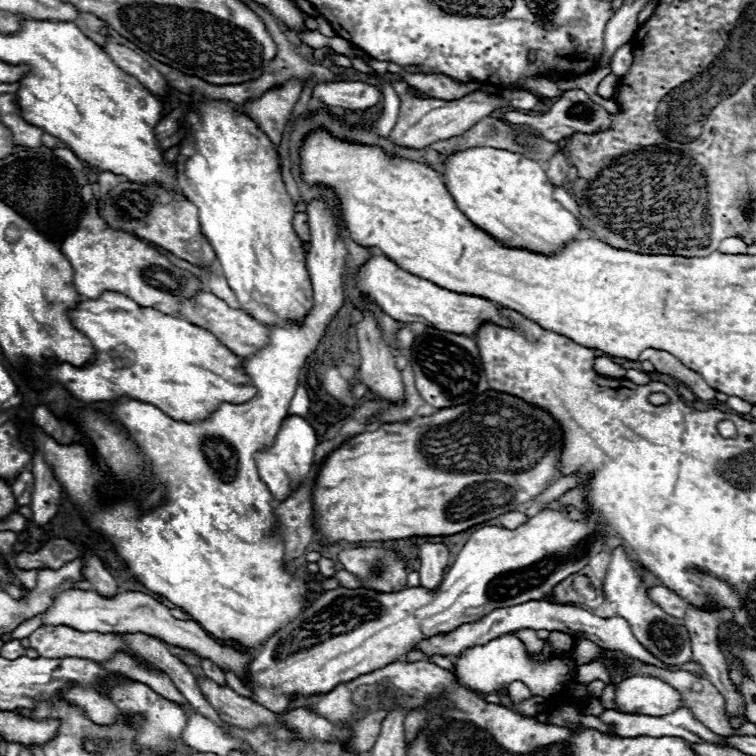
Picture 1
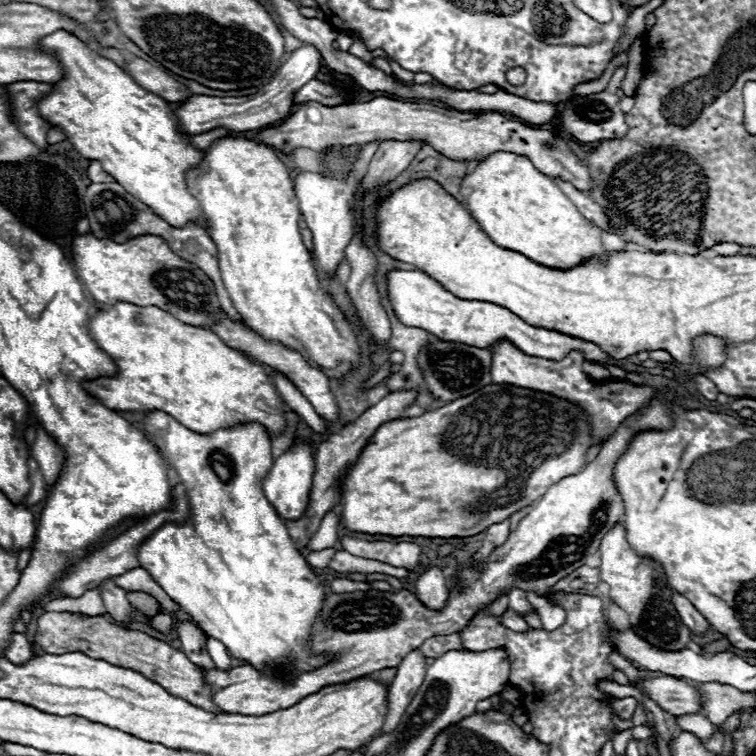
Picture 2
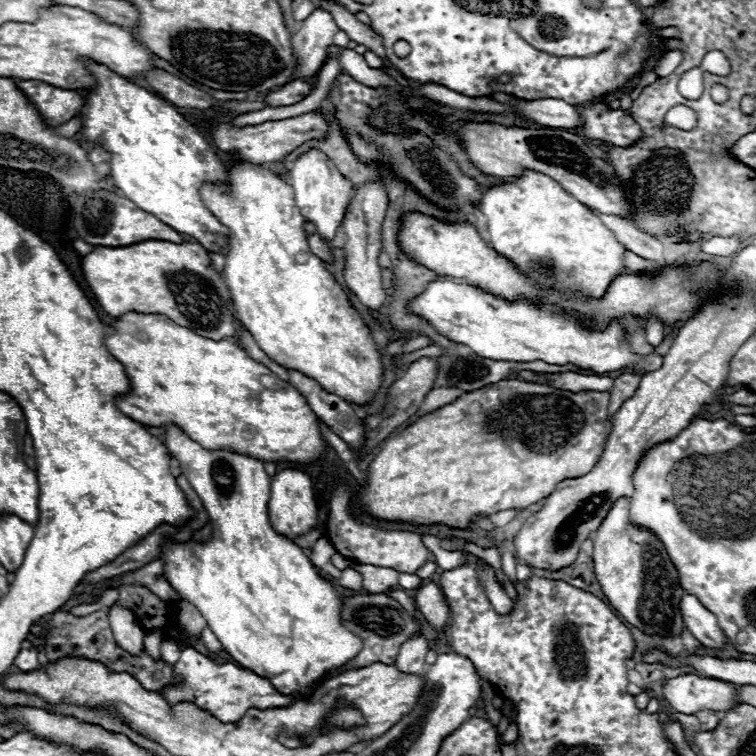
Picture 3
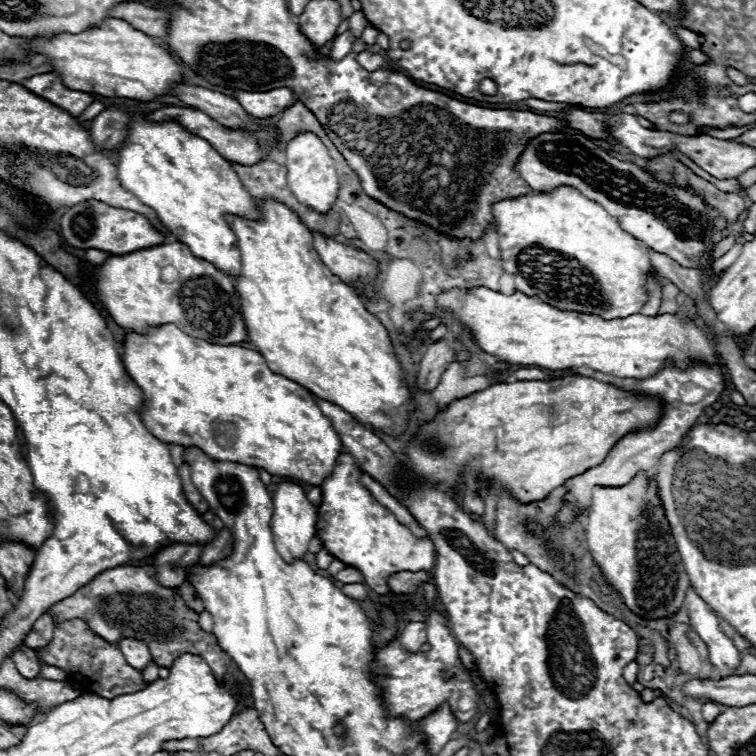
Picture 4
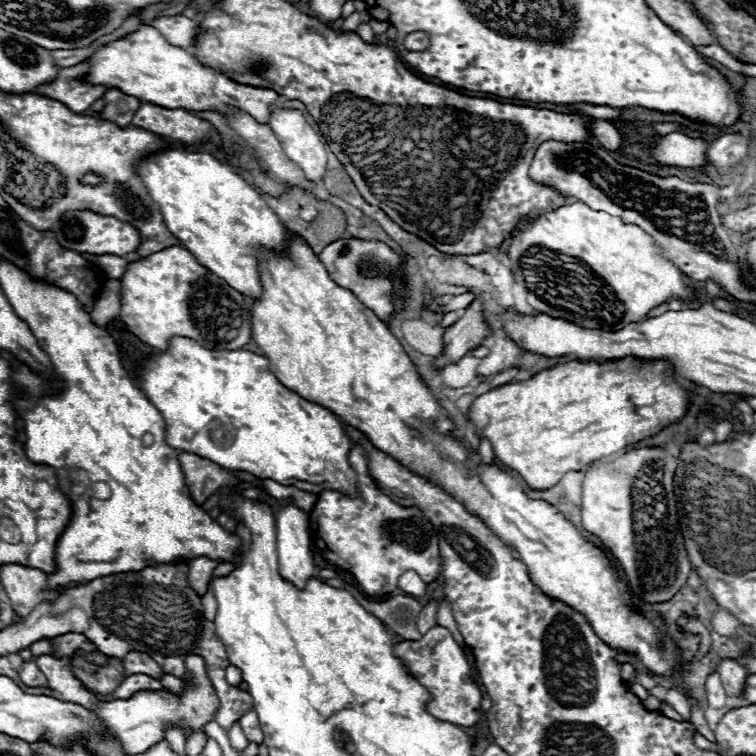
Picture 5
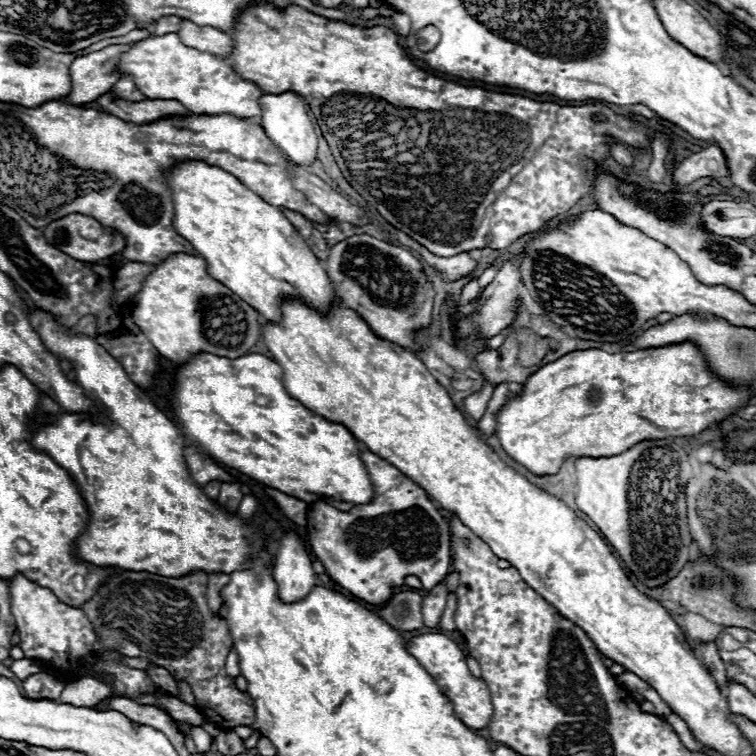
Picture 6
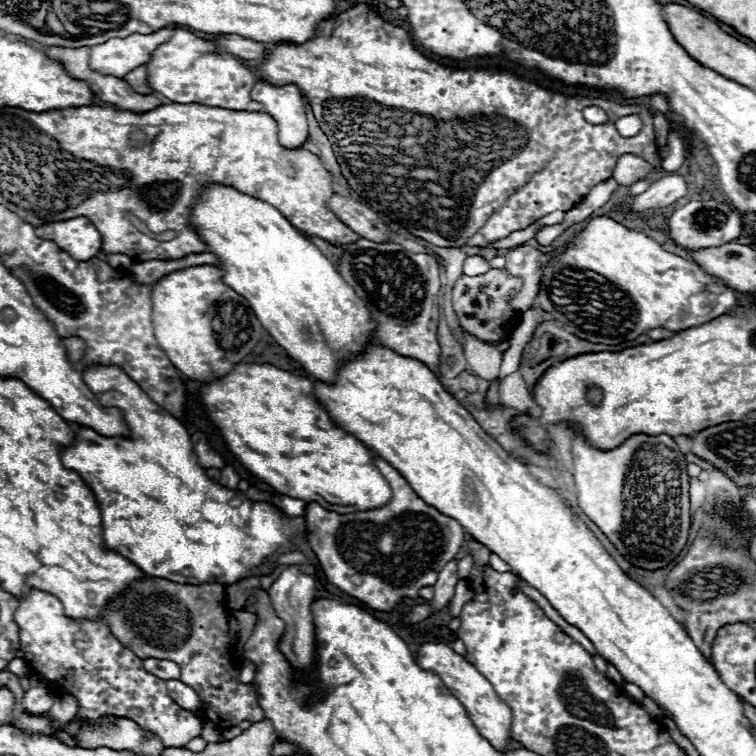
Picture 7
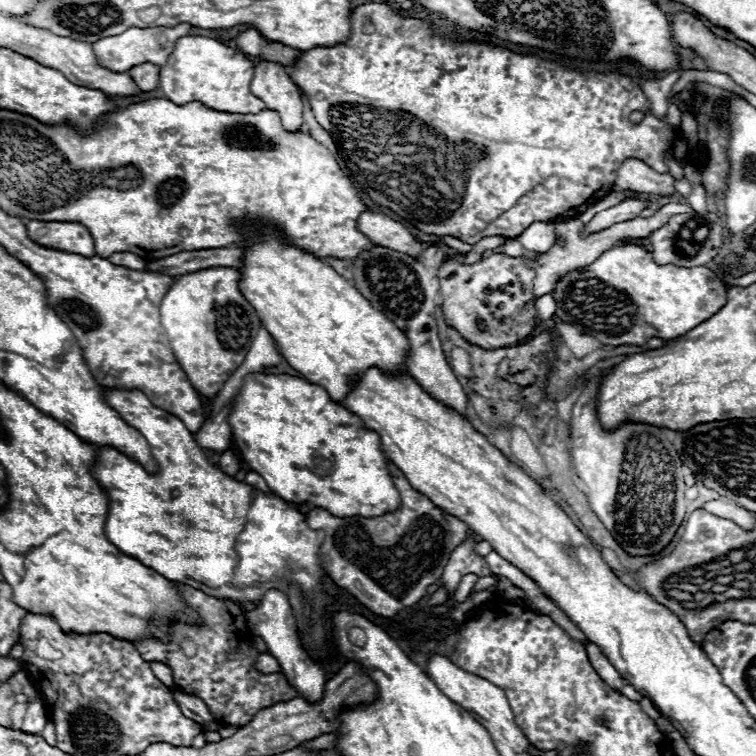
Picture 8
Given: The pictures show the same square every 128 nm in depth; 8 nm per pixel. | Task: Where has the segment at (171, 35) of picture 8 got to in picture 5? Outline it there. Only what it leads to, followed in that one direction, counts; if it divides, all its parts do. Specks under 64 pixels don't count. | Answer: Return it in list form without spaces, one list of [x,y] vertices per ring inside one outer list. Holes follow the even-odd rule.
[[[80,62],[76,66],[62,68],[58,78],[56,78],[56,82],[36,88],[36,94],[52,98],[52,100],[58,100],[64,106],[68,106],[72,112],[80,114],[86,108],[90,108],[92,102],[102,98],[104,92],[108,90],[102,84],[100,86],[84,84],[84,76],[86,76],[88,68],[90,68],[88,62]]]

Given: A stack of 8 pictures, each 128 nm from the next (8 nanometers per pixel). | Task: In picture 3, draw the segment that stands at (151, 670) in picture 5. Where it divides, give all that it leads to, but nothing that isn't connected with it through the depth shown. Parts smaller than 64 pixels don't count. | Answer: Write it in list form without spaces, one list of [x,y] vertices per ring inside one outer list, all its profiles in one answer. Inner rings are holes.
[[[112,606],[108,610],[108,618],[110,618],[110,628],[114,632],[118,646],[132,656],[140,656],[140,652],[144,650],[146,632],[138,626],[134,614],[120,606]]]

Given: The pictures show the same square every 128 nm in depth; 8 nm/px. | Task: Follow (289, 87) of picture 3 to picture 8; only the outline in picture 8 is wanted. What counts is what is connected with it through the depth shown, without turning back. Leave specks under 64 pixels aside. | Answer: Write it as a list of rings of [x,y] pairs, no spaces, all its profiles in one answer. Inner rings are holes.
[[[184,36],[176,42],[174,52],[168,56],[168,64],[160,68],[160,88],[170,102],[180,106],[188,102],[202,102],[218,112],[258,114],[266,108],[266,104],[250,92],[252,76],[254,62],[240,50],[224,46],[212,38]]]

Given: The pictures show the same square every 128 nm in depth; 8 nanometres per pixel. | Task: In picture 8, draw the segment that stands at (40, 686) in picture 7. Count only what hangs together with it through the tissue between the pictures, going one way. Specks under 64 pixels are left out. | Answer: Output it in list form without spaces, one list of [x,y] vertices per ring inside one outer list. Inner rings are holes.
[[[36,696],[32,702],[26,704],[26,716],[24,716],[24,722],[22,722],[22,732],[28,732],[28,734],[38,734],[46,722],[48,722],[48,714],[46,714],[46,706],[44,706],[44,700],[40,696]]]

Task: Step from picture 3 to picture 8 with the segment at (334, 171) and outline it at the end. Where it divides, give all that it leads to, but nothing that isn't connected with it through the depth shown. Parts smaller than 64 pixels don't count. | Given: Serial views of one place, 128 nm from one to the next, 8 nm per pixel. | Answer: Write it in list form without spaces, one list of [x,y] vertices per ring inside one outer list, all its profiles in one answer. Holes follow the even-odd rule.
[[[258,60],[252,78],[252,94],[280,114],[286,130],[298,130],[302,124],[302,92],[280,62]]]

